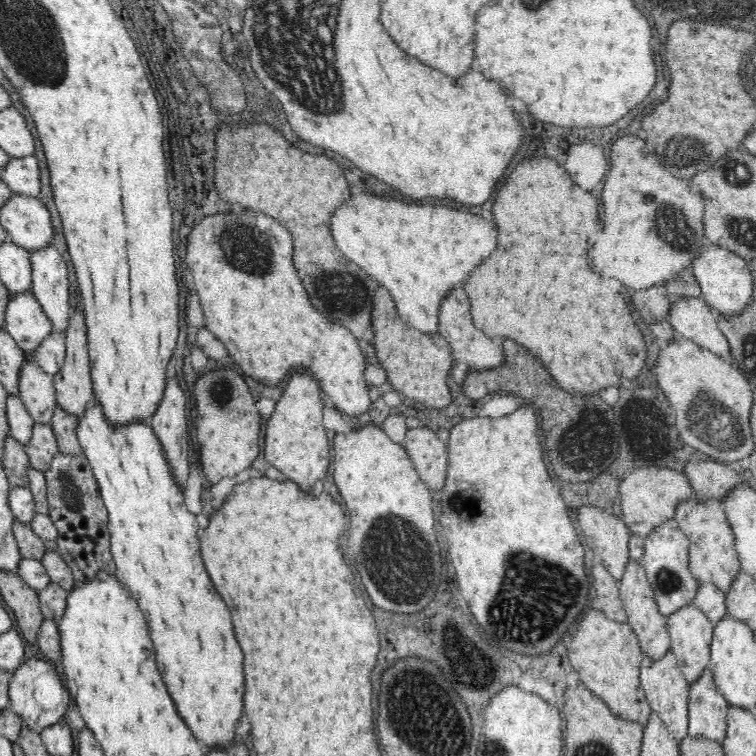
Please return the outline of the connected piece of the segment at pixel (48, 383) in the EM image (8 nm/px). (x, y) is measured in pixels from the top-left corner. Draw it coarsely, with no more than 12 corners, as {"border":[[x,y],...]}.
{"border":[[35,363],[19,372],[19,399],[35,423],[51,426],[53,376]]}

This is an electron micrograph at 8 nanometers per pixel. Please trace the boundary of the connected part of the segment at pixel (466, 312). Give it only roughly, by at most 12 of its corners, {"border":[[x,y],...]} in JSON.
{"border":[[462,288],[440,302],[439,333],[455,362],[476,371],[504,364],[504,352],[472,324]]}

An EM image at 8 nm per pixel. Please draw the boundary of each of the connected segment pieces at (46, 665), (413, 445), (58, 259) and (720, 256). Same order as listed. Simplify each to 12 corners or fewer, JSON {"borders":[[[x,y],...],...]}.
{"borders":[[[31,657],[11,673],[10,708],[37,733],[73,703],[53,662]],[[426,426],[403,447],[432,492],[444,486],[447,445]],[[53,245],[32,250],[31,291],[55,330],[72,310],[66,263]],[[707,243],[688,269],[717,315],[744,314],[747,260]]]}

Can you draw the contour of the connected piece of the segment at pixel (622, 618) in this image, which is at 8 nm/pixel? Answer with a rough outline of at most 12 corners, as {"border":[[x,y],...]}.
{"border":[[597,560],[590,576],[605,615],[628,623],[619,581]]}

